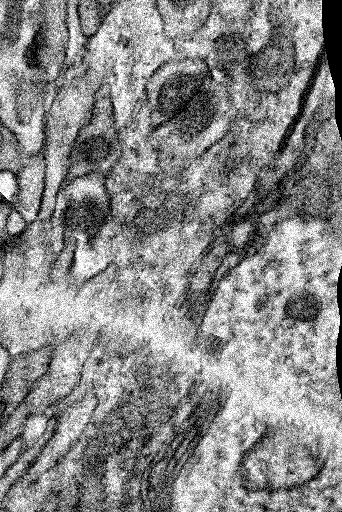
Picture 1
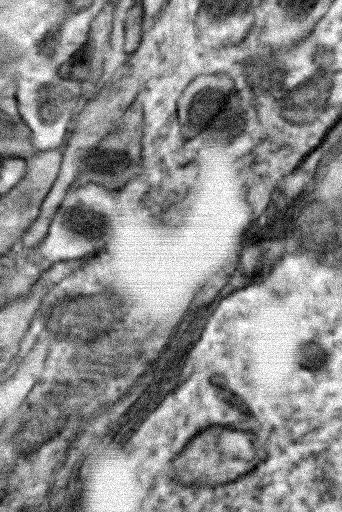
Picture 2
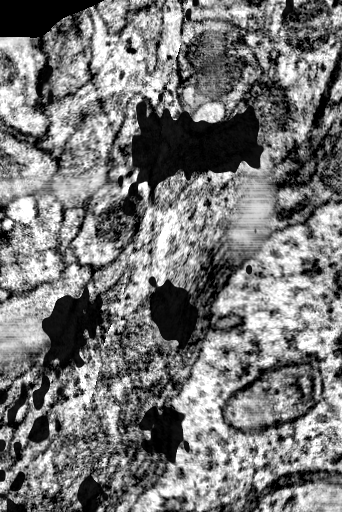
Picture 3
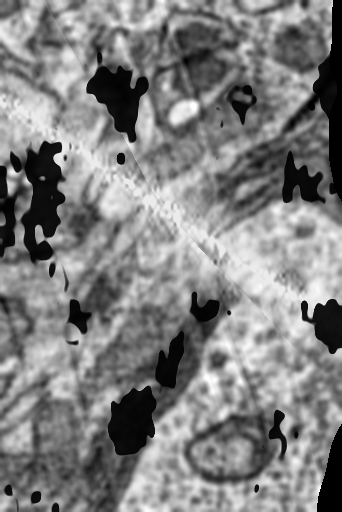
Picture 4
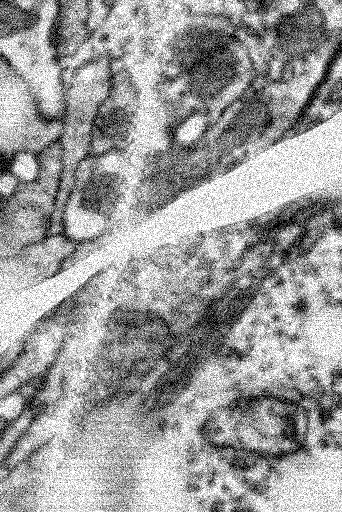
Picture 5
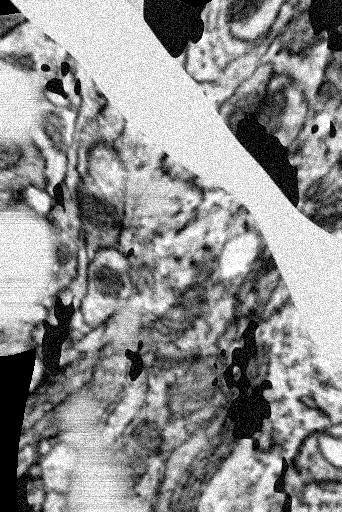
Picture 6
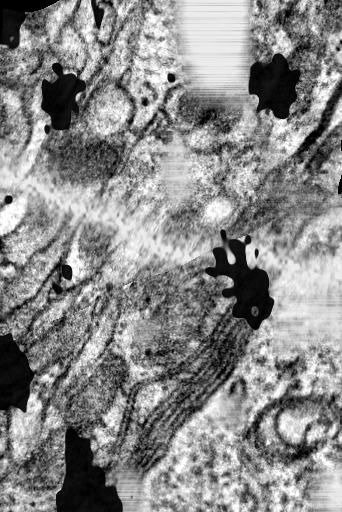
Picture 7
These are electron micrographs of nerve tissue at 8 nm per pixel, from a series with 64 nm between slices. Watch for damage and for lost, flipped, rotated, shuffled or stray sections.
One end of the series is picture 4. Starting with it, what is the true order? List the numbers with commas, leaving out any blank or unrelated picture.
4, 3, 5, 1, 2, 6, 7

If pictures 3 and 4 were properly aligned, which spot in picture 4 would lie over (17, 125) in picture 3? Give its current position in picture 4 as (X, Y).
(24, 60)

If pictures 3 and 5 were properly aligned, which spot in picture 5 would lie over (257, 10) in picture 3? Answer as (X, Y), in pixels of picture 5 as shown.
(251, 12)

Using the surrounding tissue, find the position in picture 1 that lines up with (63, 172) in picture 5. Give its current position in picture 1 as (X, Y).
(45, 192)

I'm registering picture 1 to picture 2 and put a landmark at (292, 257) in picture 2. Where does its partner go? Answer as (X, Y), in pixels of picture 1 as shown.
(286, 220)

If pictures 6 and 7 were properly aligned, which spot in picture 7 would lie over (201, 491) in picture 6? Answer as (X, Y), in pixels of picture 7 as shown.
(171, 432)

